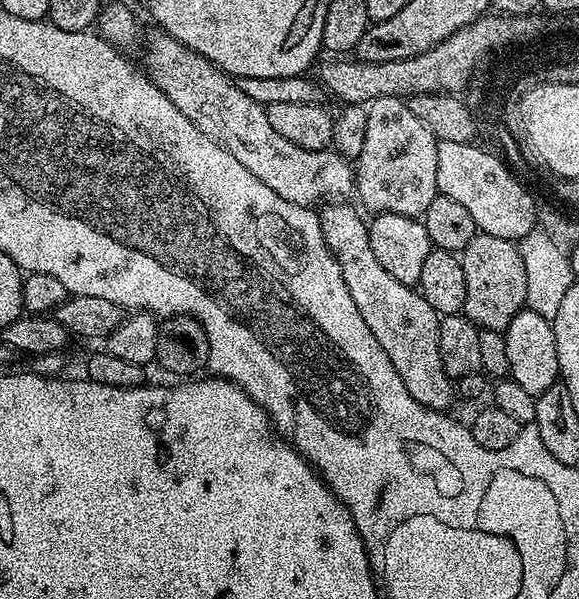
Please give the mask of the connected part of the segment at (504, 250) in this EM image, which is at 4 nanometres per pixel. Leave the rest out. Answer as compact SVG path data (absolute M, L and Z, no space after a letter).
M476 232L473 240L461 252L465 272L465 304L461 311L480 331L506 331L507 326L517 316L517 312L527 304L527 281L525 263L515 242L501 236L489 236Z

